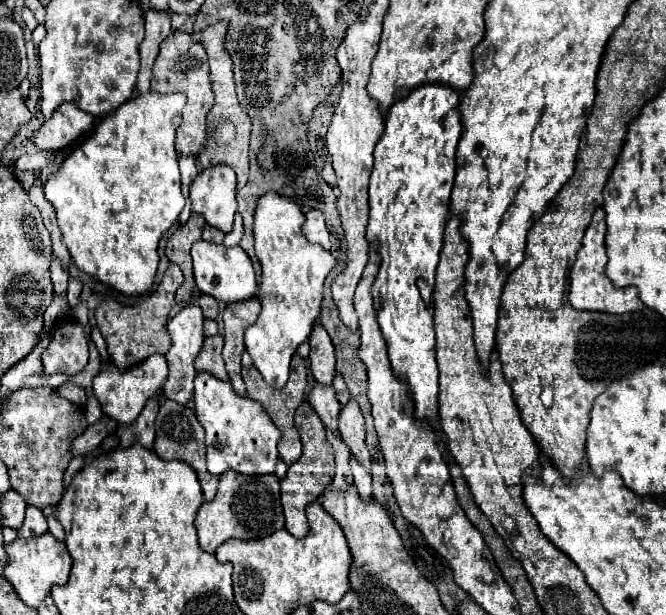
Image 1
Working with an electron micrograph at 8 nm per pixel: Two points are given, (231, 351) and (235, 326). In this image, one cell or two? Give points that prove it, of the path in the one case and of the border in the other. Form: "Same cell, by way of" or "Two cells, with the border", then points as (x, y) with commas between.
Same cell, by way of (231, 339)

